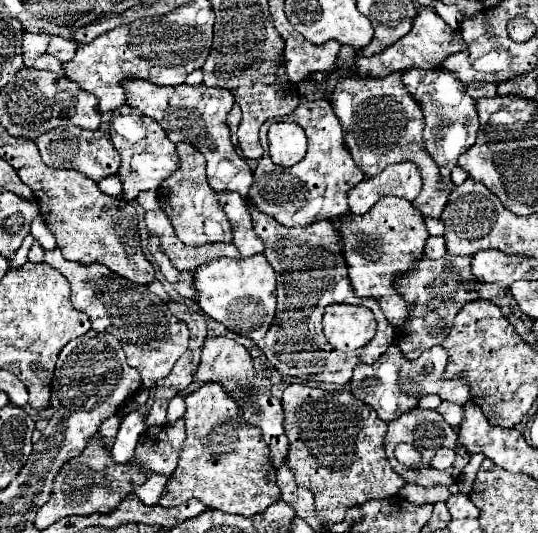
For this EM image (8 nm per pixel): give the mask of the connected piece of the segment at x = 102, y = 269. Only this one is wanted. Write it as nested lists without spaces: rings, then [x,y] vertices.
[[[60,248],[46,250],[44,262],[56,268],[70,282],[70,298],[76,310],[88,314],[94,330],[104,330],[116,336],[126,352],[128,364],[142,376],[146,388],[152,388],[164,378],[174,362],[186,352],[190,332],[182,320],[178,320],[168,306],[148,290],[148,286],[134,284],[122,276],[110,272],[104,264],[70,262],[62,256]]]

